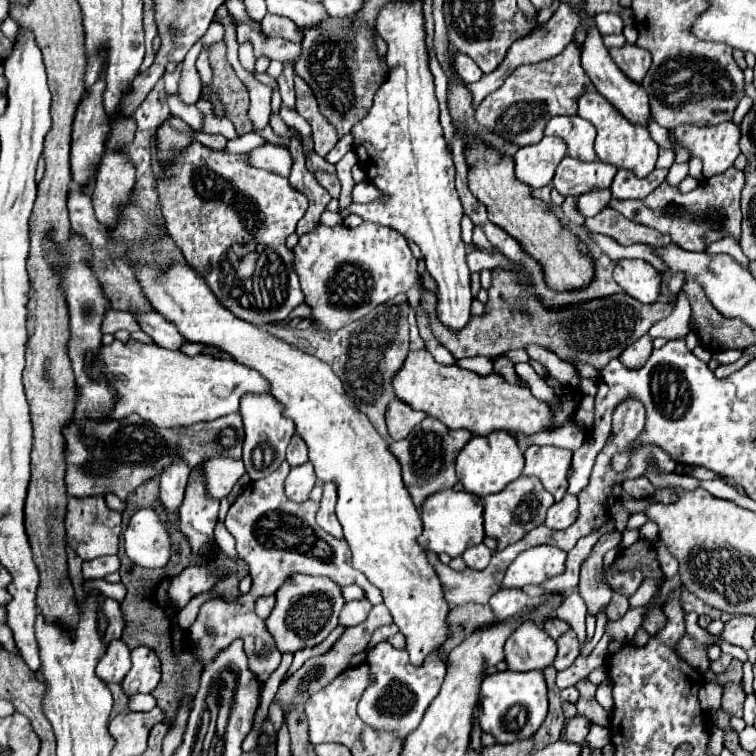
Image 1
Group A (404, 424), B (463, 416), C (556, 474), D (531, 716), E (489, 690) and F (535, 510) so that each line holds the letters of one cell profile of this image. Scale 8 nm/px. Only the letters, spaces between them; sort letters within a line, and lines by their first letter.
A
B
C
D E
F

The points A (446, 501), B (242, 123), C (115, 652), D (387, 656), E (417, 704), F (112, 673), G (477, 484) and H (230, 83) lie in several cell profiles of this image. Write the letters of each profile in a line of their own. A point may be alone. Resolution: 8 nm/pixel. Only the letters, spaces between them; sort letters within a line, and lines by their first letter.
A
B H
C F
D E
G

